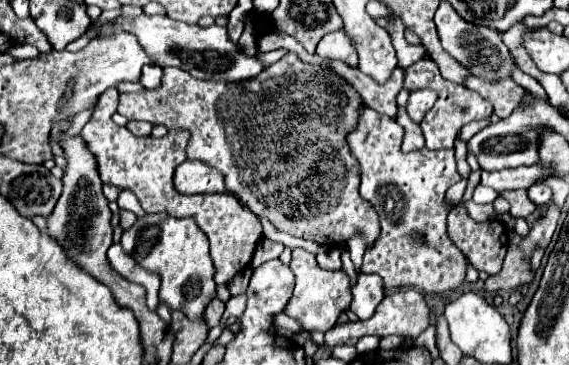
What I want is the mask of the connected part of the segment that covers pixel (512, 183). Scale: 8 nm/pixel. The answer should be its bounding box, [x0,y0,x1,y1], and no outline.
[481,167,551,193]

